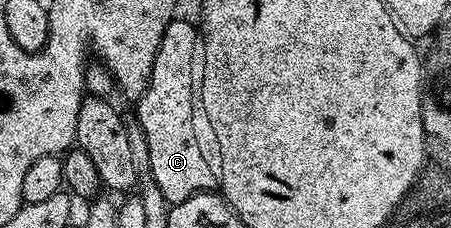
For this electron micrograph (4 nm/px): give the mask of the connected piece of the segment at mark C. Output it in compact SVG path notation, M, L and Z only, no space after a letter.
M178 17L170 21L168 28L164 28L164 40L160 44L160 52L156 54L156 64L153 65L150 84L144 96L137 99L138 118L137 125L142 127L142 134L148 144L150 157L149 177L164 196L167 204L183 202L197 194L213 191L219 185L220 178L210 167L208 159L202 155L202 146L198 143L198 130L194 127L194 110L196 114L196 66L194 70L194 57L200 54L200 30L193 22L185 22Z

